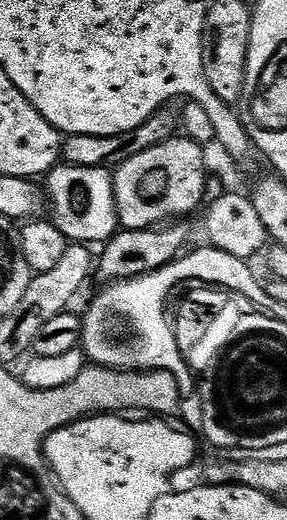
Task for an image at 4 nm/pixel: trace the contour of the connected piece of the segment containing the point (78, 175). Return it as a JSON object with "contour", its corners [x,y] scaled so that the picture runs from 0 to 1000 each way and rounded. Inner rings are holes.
{"contour":[[[202,319],[167,333],[164,400],[199,408],[178,427],[230,462],[300,473],[362,471],[415,444],[408,390],[394,371],[394,338],[366,323],[244,323]]]}

